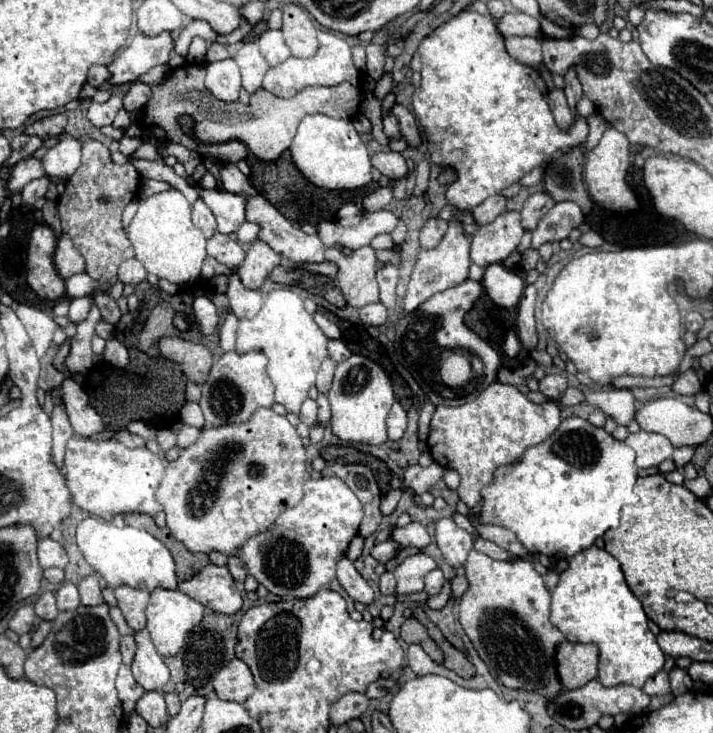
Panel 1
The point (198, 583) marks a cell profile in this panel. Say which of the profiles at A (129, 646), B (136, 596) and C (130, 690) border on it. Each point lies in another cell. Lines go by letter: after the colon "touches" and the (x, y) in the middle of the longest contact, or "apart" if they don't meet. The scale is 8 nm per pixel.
A: apart
B: apart
C: apart

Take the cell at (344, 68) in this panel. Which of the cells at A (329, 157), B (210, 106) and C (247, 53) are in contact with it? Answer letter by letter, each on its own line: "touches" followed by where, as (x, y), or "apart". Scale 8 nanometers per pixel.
A: apart
B: touches (303, 89)
C: touches (263, 77)

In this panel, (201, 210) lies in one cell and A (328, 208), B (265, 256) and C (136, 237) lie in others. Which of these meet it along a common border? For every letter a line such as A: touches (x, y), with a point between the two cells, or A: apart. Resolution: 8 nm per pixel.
A: apart
B: apart
C: touches (194, 224)

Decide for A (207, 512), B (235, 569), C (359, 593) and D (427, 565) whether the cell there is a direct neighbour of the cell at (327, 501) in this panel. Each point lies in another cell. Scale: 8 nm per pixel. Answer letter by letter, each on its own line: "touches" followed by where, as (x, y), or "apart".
A: touches (278, 516)
B: touches (244, 563)
C: touches (336, 567)
D: apart

